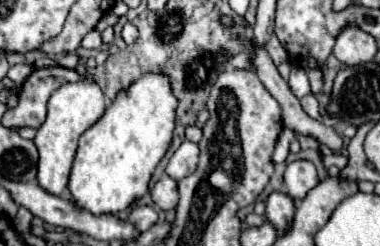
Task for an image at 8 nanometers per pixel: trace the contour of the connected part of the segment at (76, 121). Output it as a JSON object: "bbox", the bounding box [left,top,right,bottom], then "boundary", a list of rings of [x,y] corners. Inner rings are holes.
{"bbox":[34,81,106,195],"boundary":[[[76,81],[76,83],[66,83],[58,87],[50,99],[48,99],[48,117],[46,121],[38,127],[38,133],[34,137],[34,143],[38,147],[40,159],[38,159],[38,183],[42,189],[48,193],[60,195],[66,191],[68,185],[68,175],[72,169],[72,161],[78,149],[78,139],[80,135],[92,127],[106,109],[106,97],[98,83],[94,81]]]}

